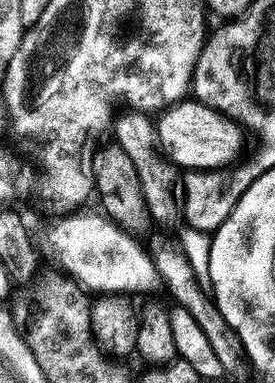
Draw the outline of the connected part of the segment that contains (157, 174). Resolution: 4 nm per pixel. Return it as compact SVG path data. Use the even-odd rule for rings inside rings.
M127 111L119 115L114 122L112 134L115 143L126 152L138 171L139 183L142 184L143 198L146 200L149 217L160 226L172 226L181 221L180 200L178 197L179 175L175 165L169 162L157 148L159 138L156 134L155 121L140 111Z

